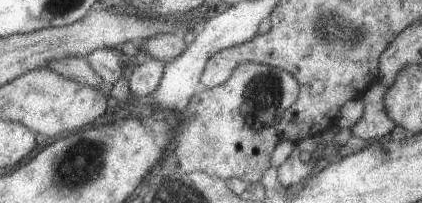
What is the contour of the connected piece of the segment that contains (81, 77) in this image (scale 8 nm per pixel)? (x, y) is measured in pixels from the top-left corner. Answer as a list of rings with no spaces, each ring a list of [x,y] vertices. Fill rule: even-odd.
[[[86,56],[67,57],[60,59],[60,61],[52,61],[48,68],[60,73],[60,75],[88,85],[88,87],[96,87],[96,89],[106,93],[107,96],[112,95],[112,87],[109,87],[107,82],[94,71],[92,63],[88,61]]]

